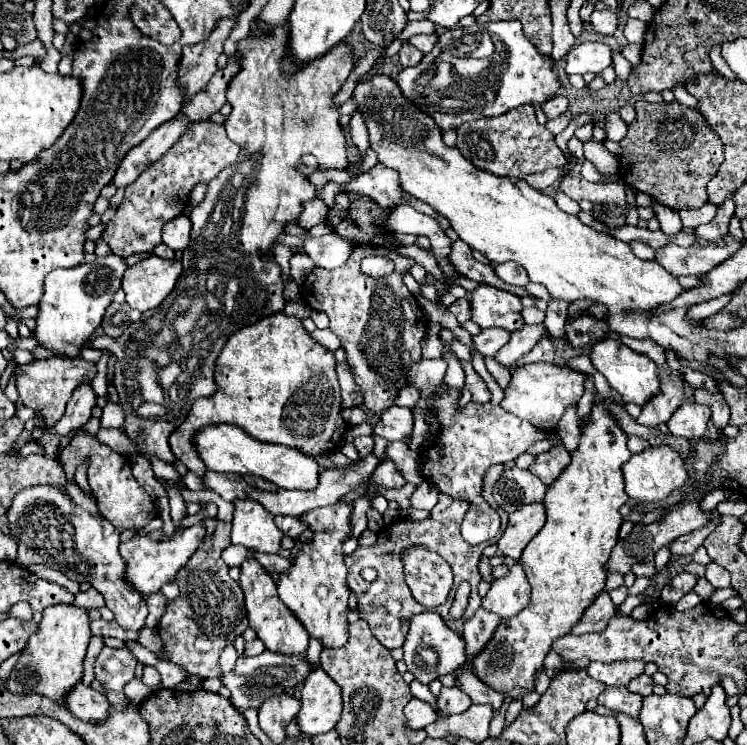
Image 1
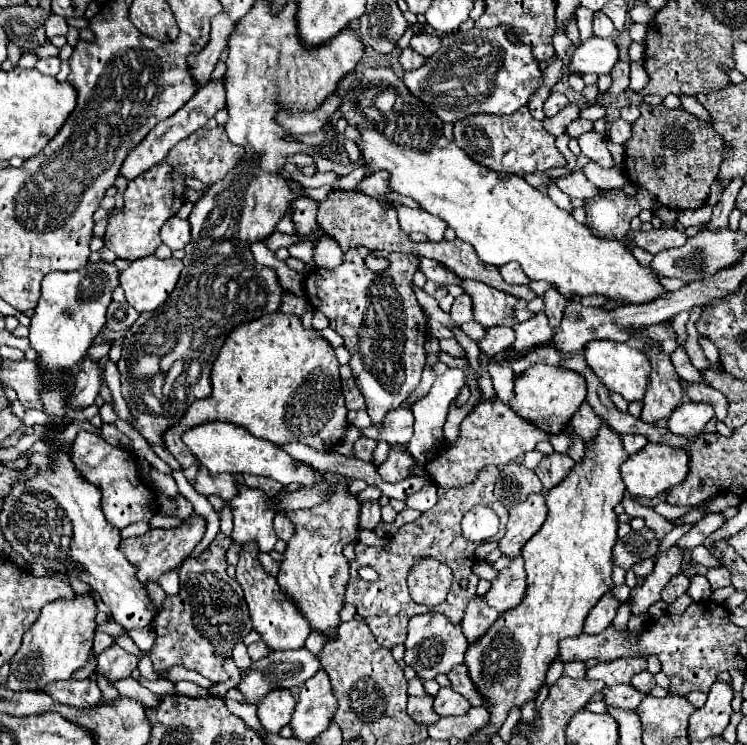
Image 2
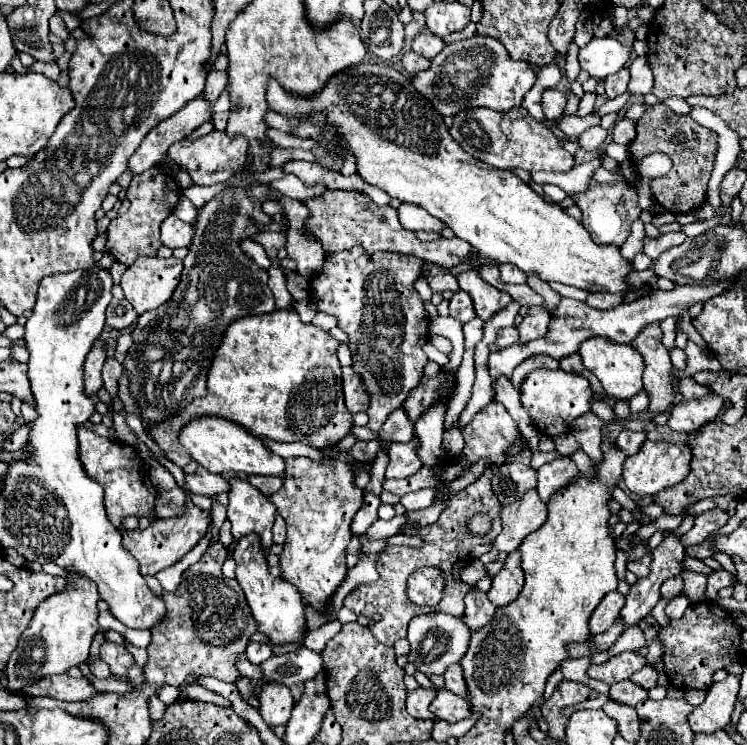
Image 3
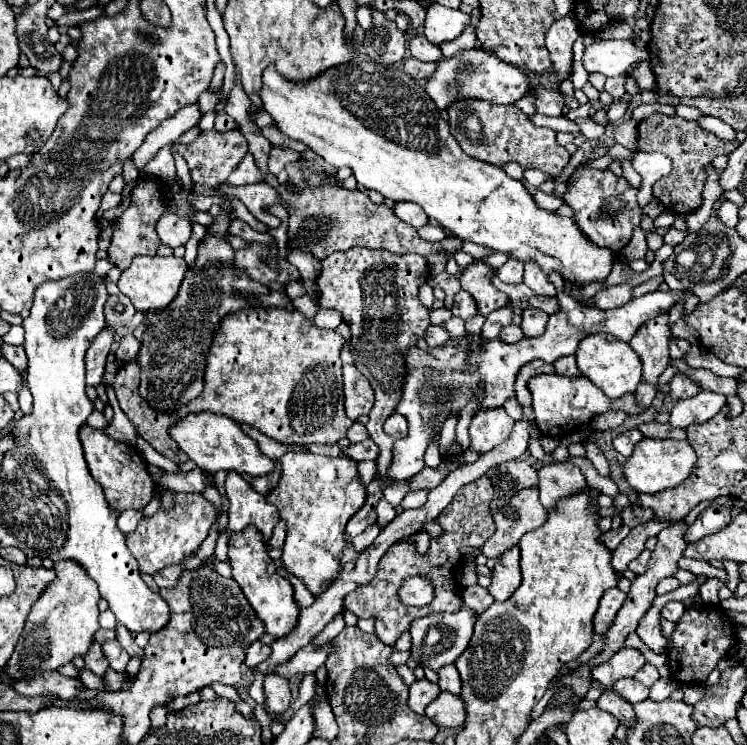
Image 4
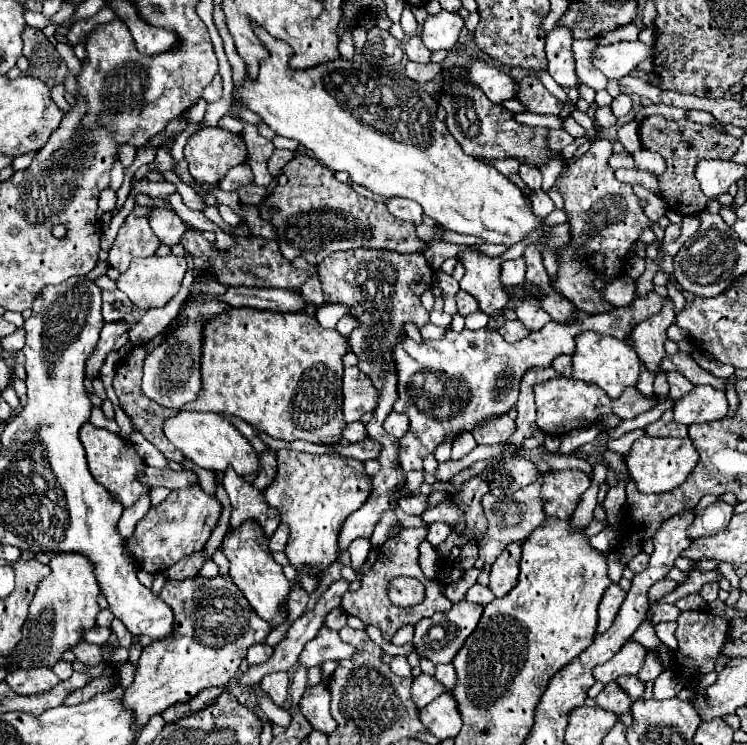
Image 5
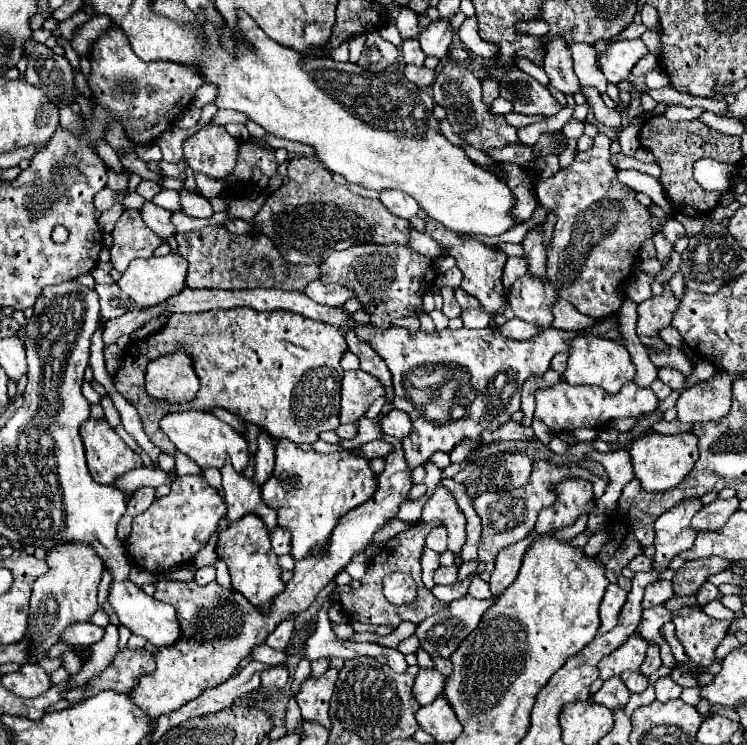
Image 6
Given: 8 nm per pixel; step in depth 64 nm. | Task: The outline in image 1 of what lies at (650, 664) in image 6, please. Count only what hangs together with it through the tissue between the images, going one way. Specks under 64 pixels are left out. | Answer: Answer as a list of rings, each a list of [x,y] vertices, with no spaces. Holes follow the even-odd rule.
[[[646,674],[638,676],[636,680],[632,680],[628,686],[626,686],[630,692],[634,694],[640,694],[640,696],[650,696],[652,694],[652,688],[654,688],[654,680]]]

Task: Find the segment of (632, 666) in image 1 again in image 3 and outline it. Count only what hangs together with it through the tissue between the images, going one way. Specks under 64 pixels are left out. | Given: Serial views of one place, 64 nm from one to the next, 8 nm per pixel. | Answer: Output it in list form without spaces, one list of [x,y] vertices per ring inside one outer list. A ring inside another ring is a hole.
[[[622,652],[612,656],[604,664],[598,664],[598,666],[592,664],[588,668],[588,676],[602,680],[606,684],[616,684],[616,682],[628,680],[634,672],[642,670],[644,666],[646,666],[646,658],[642,652]]]

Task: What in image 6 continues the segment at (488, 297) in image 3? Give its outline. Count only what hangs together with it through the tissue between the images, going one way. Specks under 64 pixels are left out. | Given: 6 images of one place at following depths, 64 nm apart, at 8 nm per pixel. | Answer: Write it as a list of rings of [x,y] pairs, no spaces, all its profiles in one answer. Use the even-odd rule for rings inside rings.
[[[428,218],[426,220],[426,234],[432,236],[434,240],[438,240],[440,244],[444,244],[448,250],[450,256],[456,258],[456,264],[458,268],[462,270],[464,278],[462,278],[462,284],[460,288],[466,290],[470,296],[478,298],[478,302],[482,304],[482,308],[488,312],[488,314],[494,314],[498,312],[504,304],[506,304],[506,292],[504,292],[504,286],[502,286],[502,268],[504,268],[504,262],[506,262],[506,254],[502,252],[496,252],[492,250],[490,246],[484,246],[482,242],[478,242],[476,238],[462,238],[458,236],[456,232],[440,226],[436,220]]]

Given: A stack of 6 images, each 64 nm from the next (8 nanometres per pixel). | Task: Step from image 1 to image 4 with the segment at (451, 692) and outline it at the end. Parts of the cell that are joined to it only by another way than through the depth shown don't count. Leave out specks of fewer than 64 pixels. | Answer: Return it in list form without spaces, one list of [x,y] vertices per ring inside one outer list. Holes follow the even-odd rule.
[[[440,692],[434,702],[428,704],[426,714],[436,726],[446,726],[454,728],[466,722],[466,710],[464,710],[464,700],[460,696],[454,696],[450,692]]]

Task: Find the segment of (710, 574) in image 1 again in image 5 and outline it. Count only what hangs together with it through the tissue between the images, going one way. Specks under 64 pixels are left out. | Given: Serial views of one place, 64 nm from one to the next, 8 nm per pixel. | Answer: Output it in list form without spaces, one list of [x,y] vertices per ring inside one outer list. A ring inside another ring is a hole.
[[[708,582],[708,584],[704,584],[702,586],[702,590],[700,590],[700,596],[704,598],[704,602],[714,602],[716,598],[718,598],[718,590],[720,590],[720,586],[718,586],[718,582]]]

